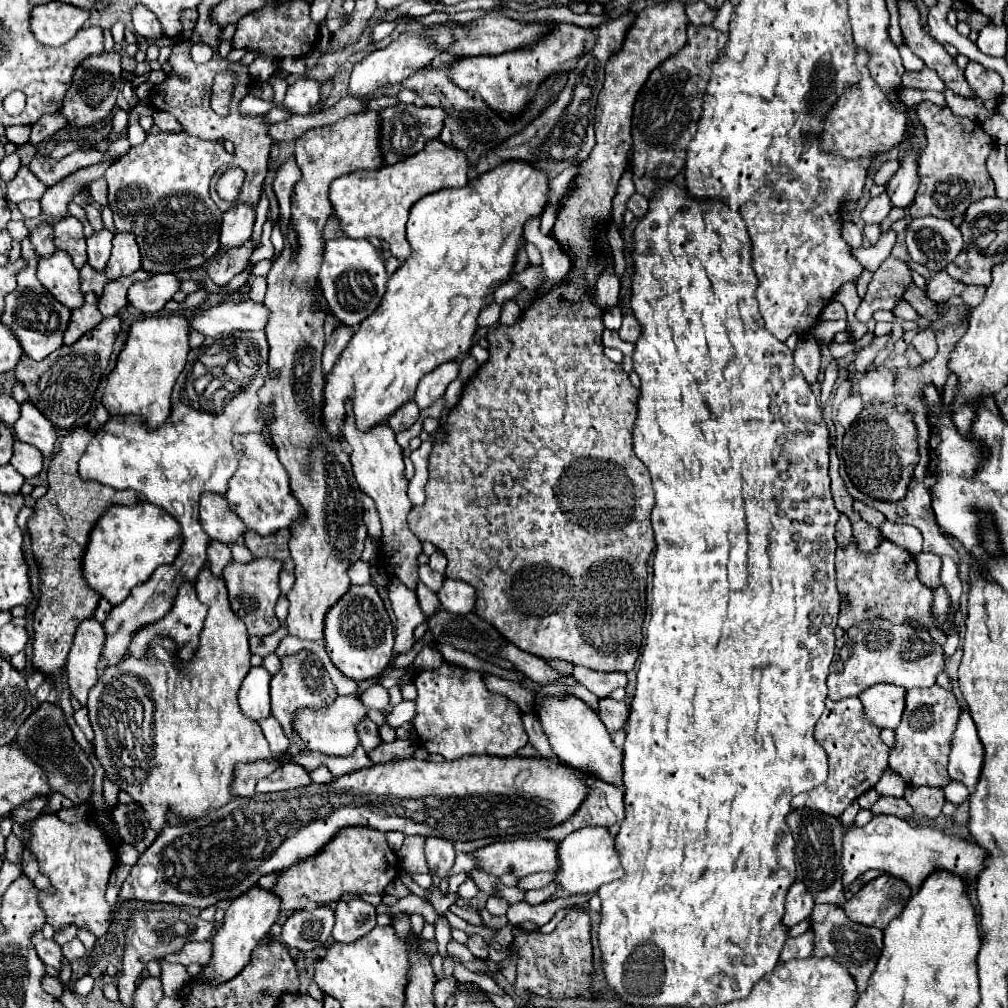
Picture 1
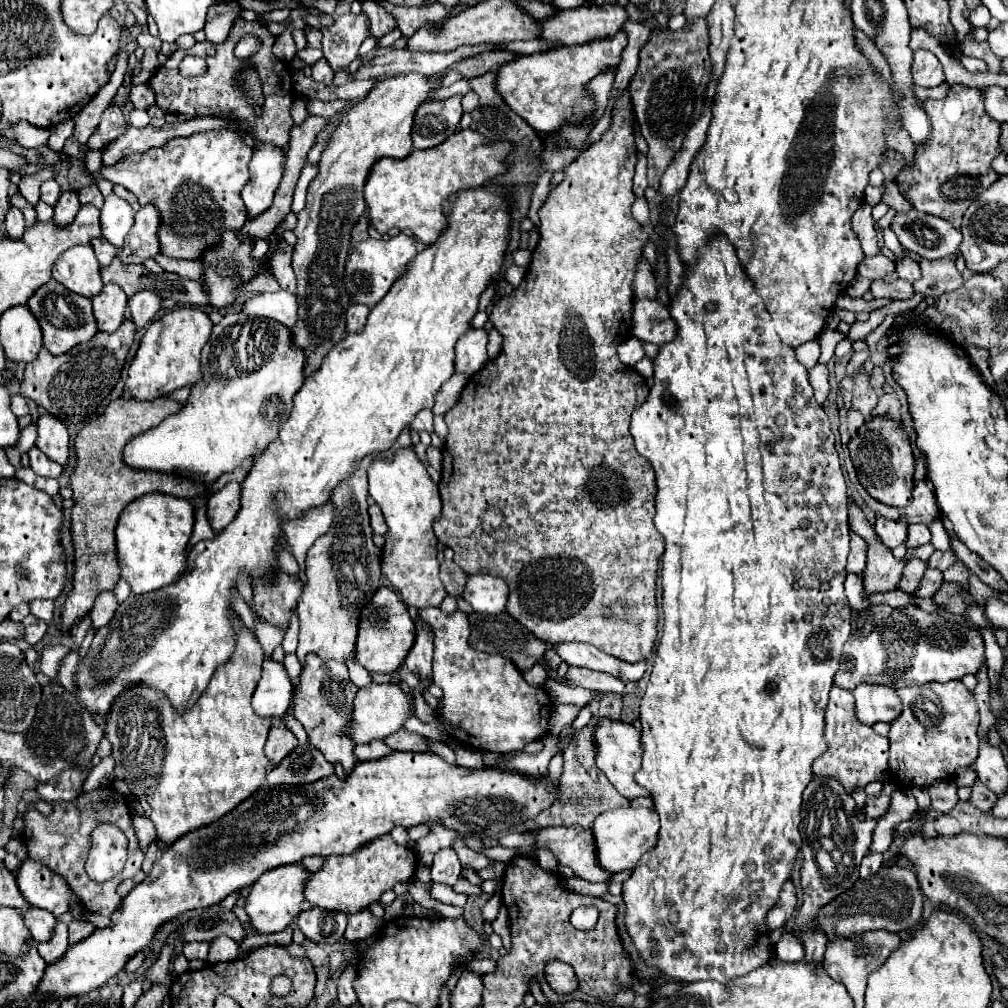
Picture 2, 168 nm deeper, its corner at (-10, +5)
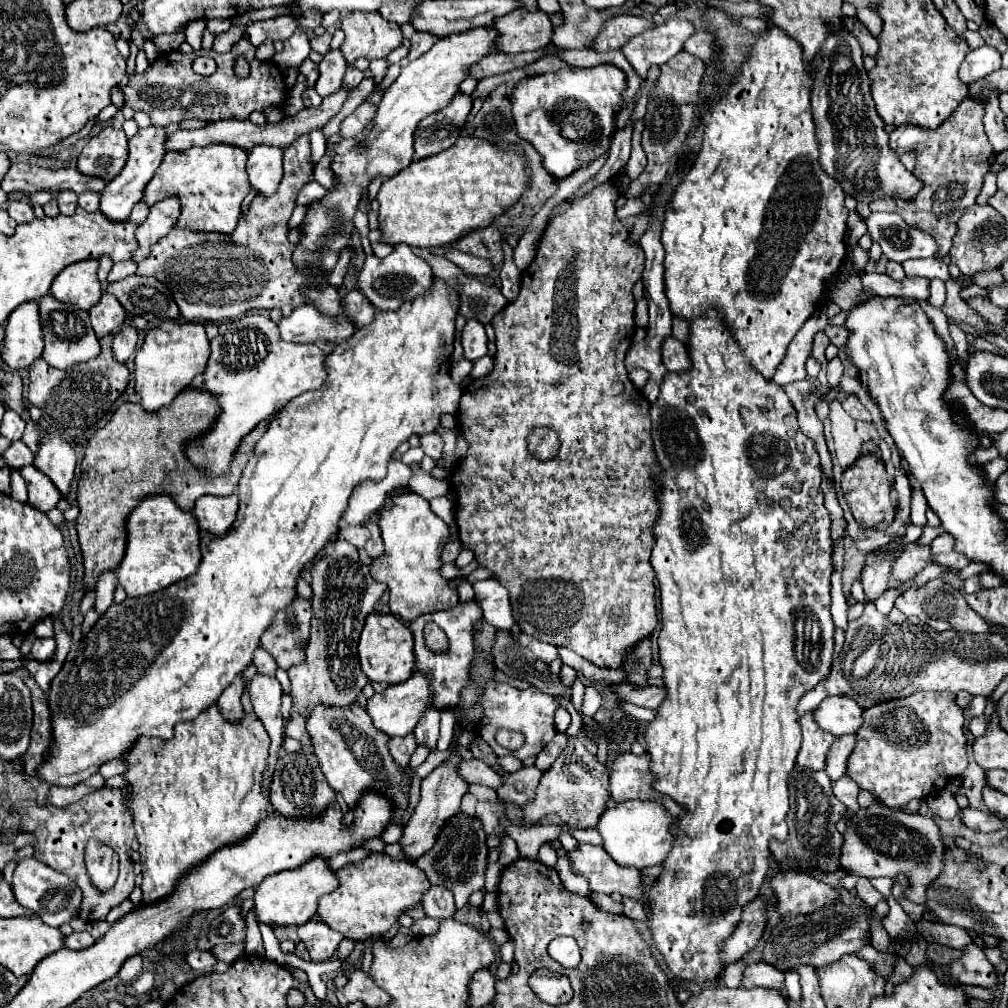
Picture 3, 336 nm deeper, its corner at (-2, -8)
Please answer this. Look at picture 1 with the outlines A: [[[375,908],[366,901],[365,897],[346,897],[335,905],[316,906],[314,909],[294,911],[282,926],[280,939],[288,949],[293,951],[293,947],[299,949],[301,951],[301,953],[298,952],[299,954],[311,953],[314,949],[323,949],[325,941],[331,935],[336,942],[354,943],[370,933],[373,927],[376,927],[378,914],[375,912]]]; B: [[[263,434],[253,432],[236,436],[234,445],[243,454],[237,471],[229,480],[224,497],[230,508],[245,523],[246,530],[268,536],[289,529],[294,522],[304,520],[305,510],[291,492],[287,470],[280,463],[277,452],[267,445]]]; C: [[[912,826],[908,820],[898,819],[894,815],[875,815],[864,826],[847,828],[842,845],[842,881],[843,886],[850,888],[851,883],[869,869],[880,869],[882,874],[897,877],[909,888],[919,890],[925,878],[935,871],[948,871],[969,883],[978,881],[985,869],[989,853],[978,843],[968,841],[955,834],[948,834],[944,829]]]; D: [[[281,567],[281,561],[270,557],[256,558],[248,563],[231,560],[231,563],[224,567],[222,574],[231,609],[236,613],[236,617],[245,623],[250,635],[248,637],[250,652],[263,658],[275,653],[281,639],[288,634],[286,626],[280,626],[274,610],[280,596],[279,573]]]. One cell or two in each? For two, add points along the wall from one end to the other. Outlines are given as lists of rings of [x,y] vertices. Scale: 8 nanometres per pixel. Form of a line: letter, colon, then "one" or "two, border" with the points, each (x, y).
A: two, border (333, 905), (335, 919), (331, 930), (332, 934)
B: one
C: one
D: two, border (279, 625), (268, 634), (262, 636), (252, 634), (250, 636)

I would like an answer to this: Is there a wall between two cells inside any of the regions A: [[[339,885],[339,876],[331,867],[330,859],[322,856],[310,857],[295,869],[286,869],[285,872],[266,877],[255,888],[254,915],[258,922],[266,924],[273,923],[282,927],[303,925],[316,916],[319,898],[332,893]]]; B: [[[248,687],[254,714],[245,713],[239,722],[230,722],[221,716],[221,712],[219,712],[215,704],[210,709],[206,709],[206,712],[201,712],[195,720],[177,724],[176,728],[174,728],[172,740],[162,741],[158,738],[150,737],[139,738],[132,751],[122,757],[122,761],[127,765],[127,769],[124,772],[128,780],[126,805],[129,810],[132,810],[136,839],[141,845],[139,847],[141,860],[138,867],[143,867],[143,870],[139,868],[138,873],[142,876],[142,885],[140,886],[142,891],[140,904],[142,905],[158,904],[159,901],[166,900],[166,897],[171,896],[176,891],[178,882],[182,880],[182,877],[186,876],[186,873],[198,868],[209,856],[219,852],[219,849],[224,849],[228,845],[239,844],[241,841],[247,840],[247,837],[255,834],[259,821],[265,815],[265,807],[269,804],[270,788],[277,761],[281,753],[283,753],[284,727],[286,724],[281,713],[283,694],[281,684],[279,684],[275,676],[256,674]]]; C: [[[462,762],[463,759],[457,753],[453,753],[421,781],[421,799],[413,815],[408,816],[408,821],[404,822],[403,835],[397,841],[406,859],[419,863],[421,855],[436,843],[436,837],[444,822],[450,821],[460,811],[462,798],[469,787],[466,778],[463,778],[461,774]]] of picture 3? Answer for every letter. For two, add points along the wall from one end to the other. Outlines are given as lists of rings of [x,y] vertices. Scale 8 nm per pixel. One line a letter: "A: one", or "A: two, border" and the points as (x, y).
A: one
B: two, border (254, 713), (266, 731), (269, 741), (260, 785), (261, 794), (268, 799)
C: one

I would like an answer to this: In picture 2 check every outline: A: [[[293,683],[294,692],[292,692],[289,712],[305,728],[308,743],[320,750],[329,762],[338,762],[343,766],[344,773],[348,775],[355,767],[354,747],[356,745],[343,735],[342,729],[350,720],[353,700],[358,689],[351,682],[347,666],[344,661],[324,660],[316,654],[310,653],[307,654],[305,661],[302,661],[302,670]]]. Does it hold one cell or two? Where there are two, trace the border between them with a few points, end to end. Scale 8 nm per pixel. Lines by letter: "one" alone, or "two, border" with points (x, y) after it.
A: one

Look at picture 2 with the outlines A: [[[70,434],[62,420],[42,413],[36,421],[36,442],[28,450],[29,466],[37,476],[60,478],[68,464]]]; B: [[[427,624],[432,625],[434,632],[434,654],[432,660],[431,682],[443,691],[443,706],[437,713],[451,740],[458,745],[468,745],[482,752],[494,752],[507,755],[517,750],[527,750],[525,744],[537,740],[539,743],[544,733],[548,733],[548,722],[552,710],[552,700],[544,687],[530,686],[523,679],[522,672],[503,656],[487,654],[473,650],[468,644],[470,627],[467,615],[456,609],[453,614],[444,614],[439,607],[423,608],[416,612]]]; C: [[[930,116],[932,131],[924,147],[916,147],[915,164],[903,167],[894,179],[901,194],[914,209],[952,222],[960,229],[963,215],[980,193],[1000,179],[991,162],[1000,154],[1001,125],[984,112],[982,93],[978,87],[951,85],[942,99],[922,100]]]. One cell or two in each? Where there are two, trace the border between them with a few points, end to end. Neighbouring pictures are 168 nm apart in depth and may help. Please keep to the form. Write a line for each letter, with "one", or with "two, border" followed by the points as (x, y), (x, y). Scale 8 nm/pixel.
A: two, border (35, 445), (50, 457), (64, 467)
B: one
C: one

